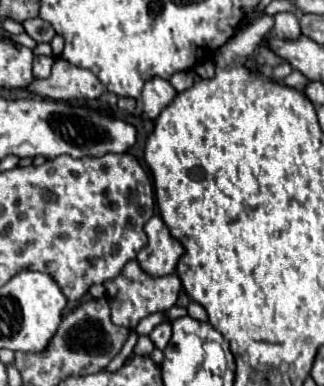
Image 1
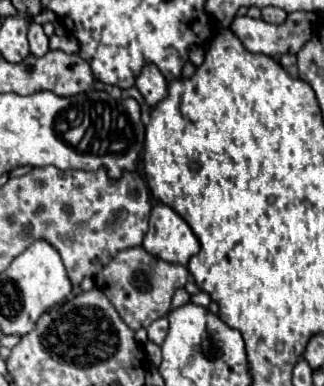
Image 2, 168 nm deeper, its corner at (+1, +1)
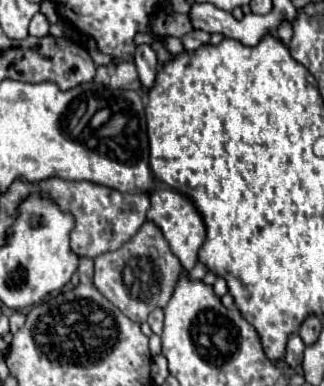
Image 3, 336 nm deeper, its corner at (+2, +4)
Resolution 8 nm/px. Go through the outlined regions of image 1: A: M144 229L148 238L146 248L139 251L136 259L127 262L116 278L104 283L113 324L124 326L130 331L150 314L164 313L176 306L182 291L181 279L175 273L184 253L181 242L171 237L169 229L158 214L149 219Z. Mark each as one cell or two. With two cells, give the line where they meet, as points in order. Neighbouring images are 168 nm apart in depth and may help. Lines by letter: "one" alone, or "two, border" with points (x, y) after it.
A: two, border (136, 259), (138, 265), (149, 275), (158, 276), (171, 272), (174, 273)

